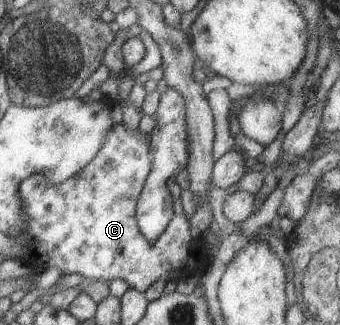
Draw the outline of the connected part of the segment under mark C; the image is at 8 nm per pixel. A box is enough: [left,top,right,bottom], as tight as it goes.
[18,119,201,293]

